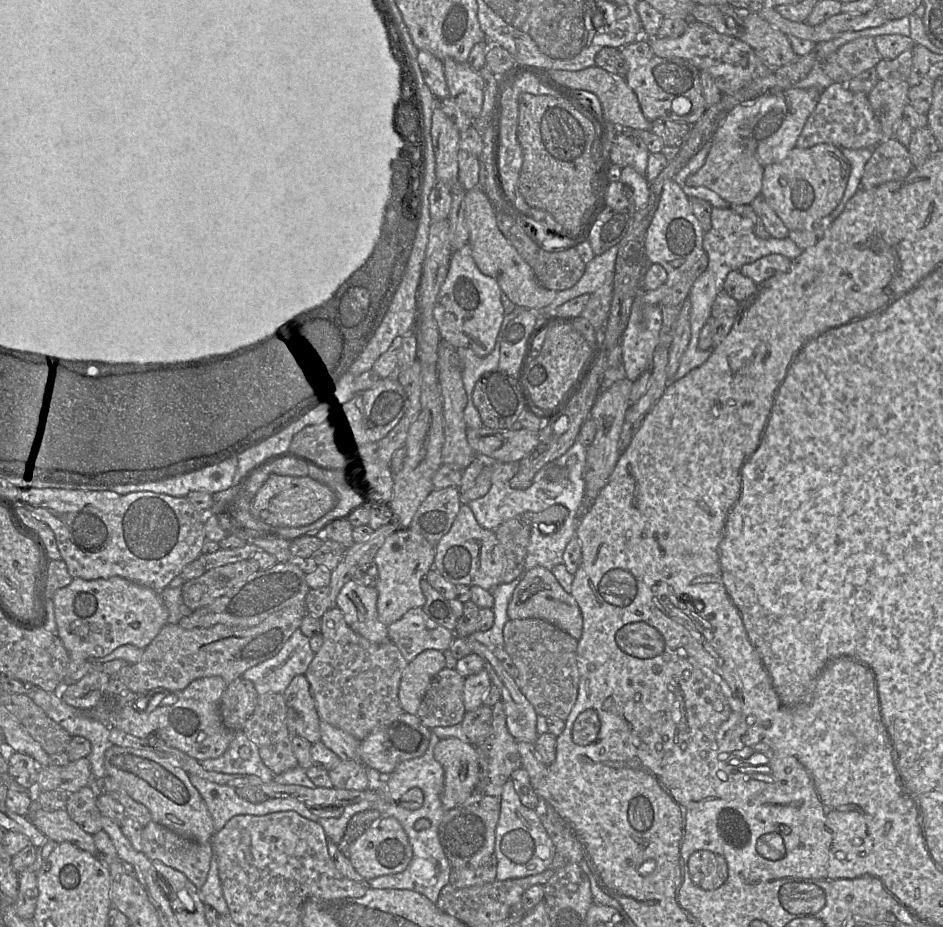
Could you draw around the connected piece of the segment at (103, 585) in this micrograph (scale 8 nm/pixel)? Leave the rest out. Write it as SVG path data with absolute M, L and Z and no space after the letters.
M119 576L107 579L84 580L73 578L66 587L58 589L52 597L57 635L66 648L73 666L80 666L89 658L100 658L116 648L131 644L144 650L168 624L168 609L160 592Z

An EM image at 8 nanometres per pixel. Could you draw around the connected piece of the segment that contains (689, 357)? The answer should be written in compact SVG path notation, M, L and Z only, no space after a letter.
M715 208L711 213L712 228L705 232L703 239L704 251L708 254L707 269L696 279L691 289L690 328L691 339L684 352L673 380L680 379L694 368L701 366L710 357L712 350L701 350L698 347L699 337L703 326L711 318L712 306L717 294L724 289L727 275L733 270L741 270L743 265L752 263L769 254L781 254L793 260L802 250L788 236L784 239L770 237L761 239L753 230L753 222L743 217L731 208Z

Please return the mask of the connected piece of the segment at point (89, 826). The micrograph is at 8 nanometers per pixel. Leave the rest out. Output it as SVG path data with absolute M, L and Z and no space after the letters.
M93 786L83 787L69 795L64 808L70 818L91 835L102 830L102 815L97 806L97 796Z

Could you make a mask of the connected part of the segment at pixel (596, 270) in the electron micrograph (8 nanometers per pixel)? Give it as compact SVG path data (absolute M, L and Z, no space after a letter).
M615 245L601 255L596 255L592 261L586 264L586 269L581 279L571 288L556 291L557 296L553 302L537 311L537 315L549 315L565 302L583 294L593 294L604 284L614 283L615 262L618 254L618 246Z

